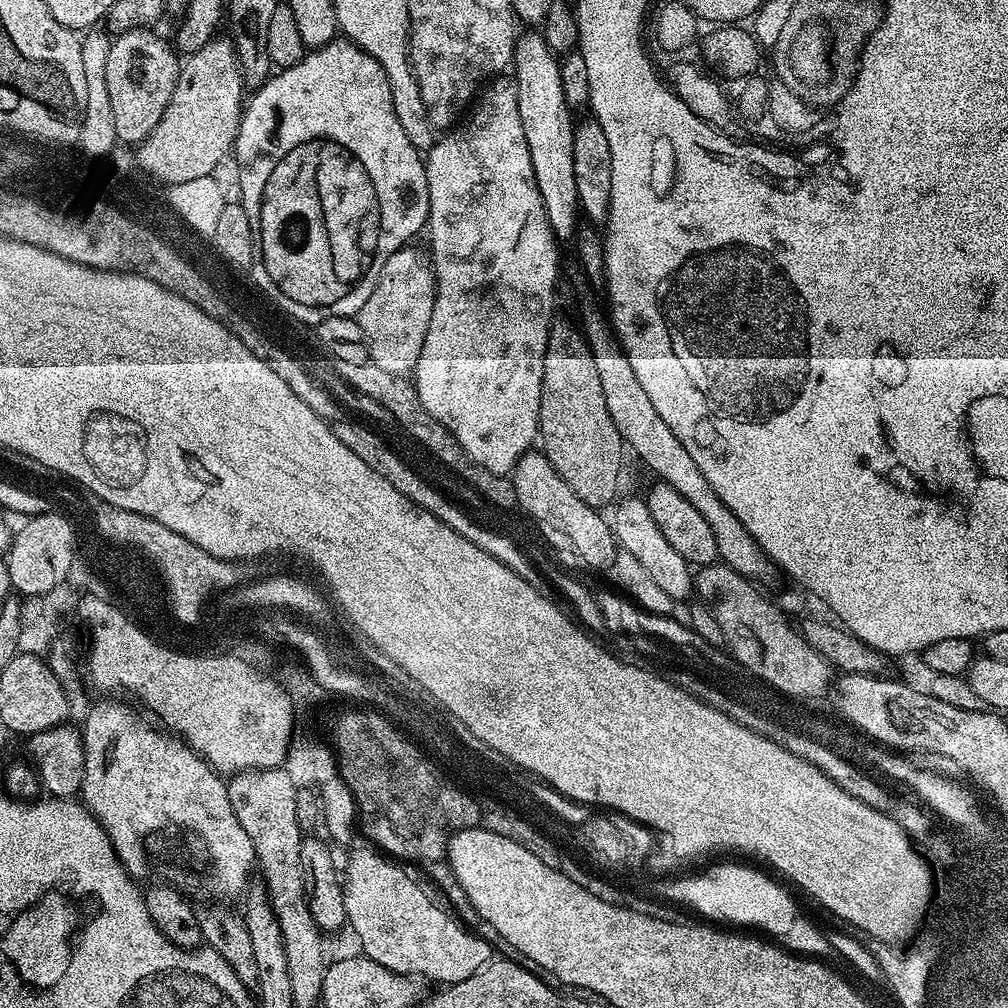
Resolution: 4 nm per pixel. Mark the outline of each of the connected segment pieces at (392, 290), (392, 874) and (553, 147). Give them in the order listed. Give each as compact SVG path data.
M405 246L390 254L378 286L374 286L374 294L366 298L366 306L358 314L369 361L398 376L415 369L436 301L436 274L431 259L412 247L416 246Z
M353 847L348 865L342 868L348 924L360 939L363 955L378 966L386 966L386 970L421 981L433 980L436 986L462 982L493 959L493 945L483 935L467 932L451 911L443 912L404 869L407 867L375 847L366 847Z
M528 30L516 41L514 57L514 79L518 86L518 114L522 114L522 130L526 133L526 146L530 146L530 162L534 162L534 178L542 194L542 206L546 206L546 218L557 241L571 241L578 225L578 186L574 186L574 119L568 109L568 96L564 93L566 78L560 73L557 53L544 41L543 35L536 30Z

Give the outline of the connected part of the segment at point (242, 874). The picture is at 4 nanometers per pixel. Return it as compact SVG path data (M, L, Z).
M120 698L101 700L104 700L101 704L91 705L89 716L82 723L85 777L79 795L84 807L106 830L128 875L137 882L151 881L151 876L156 875L184 894L208 894L214 902L227 901L224 900L227 896L244 896L252 868L254 872L256 851L250 834L246 834L242 822L234 818L228 786L221 773L215 772L179 736L148 728L147 722L131 708L131 703Z

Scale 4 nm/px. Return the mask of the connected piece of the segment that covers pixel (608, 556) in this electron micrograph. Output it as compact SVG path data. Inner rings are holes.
M540 450L524 453L510 473L510 479L517 491L517 502L530 519L537 520L539 531L546 537L547 543L562 545L567 551L576 555L585 568L611 569L615 562L618 545L612 534L611 523L604 520L597 509L582 502L566 482L559 477L558 471L550 464Z

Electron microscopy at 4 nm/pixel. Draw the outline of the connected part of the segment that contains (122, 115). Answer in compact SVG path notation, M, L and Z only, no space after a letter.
M147 27L119 33L112 40L110 58L106 58L106 90L110 90L110 106L114 106L116 138L124 146L130 146L126 144L139 145L151 134L154 126L158 126L158 122L174 94L176 83L180 77L182 60L177 49L169 41L168 45L158 33L152 31L156 30Z

